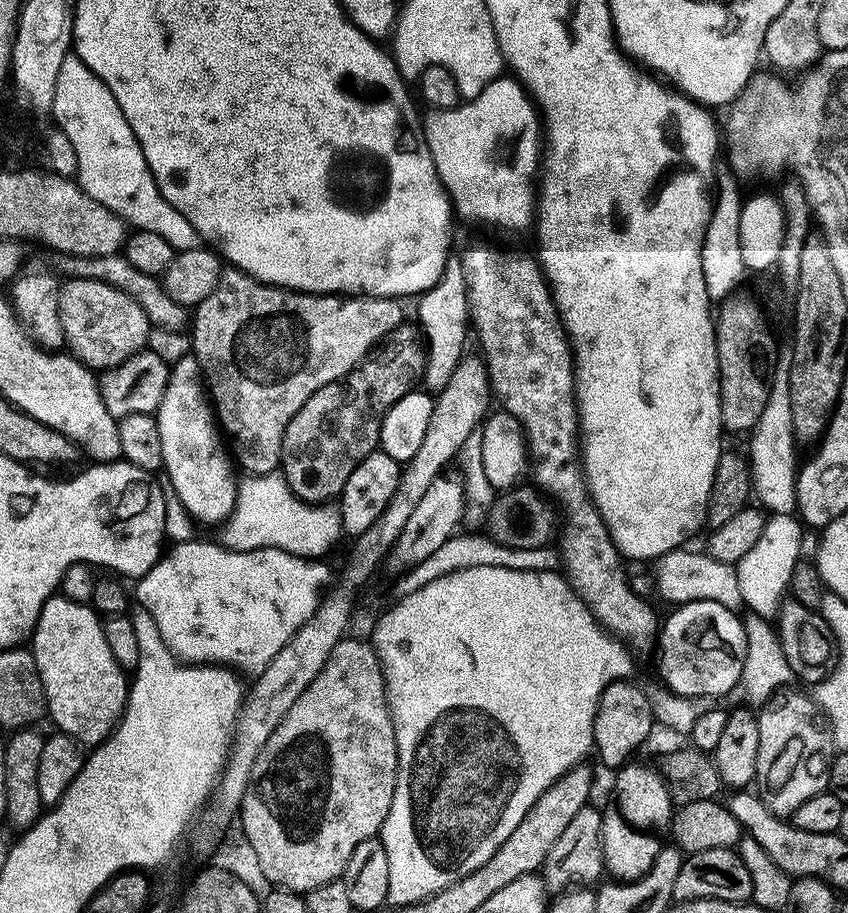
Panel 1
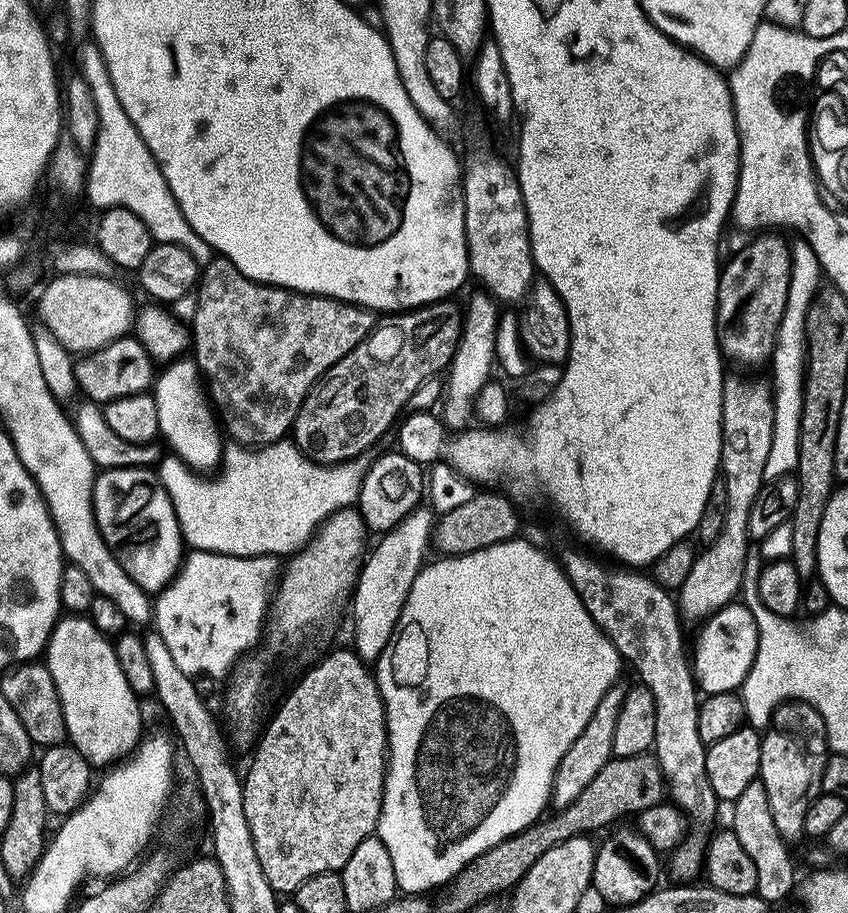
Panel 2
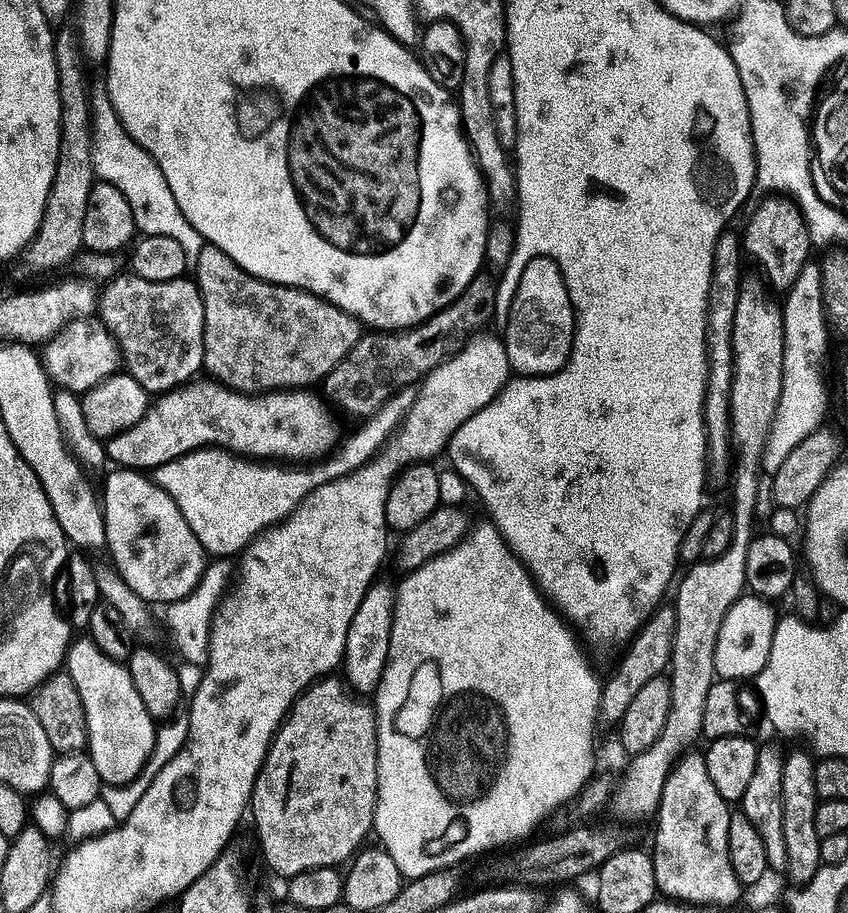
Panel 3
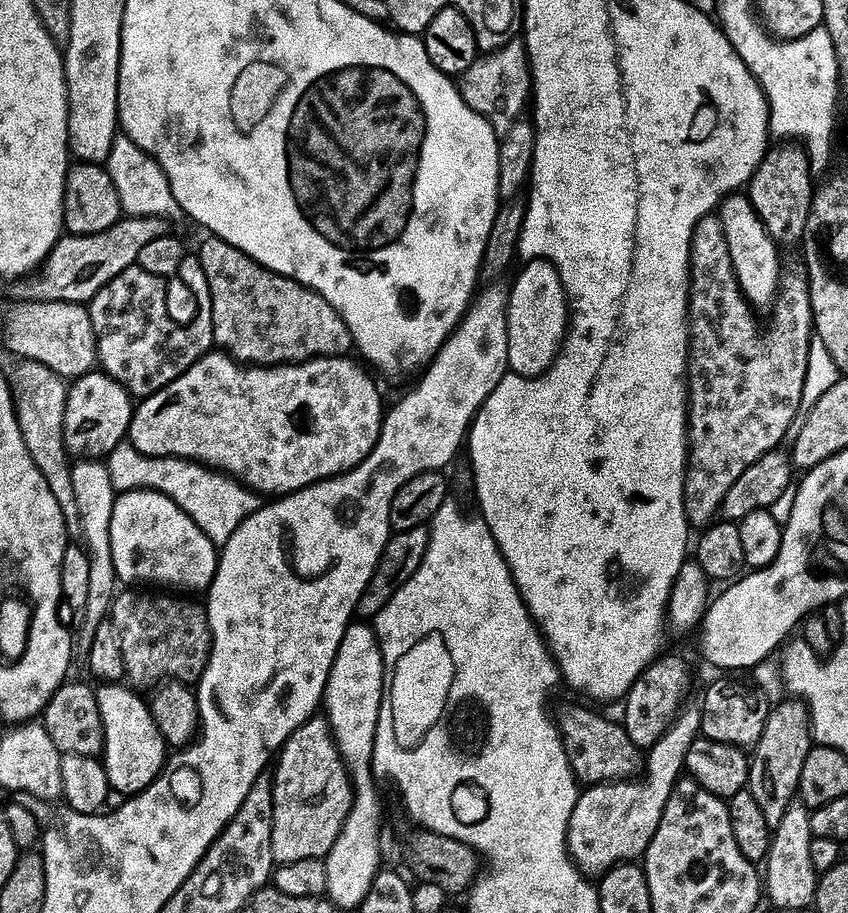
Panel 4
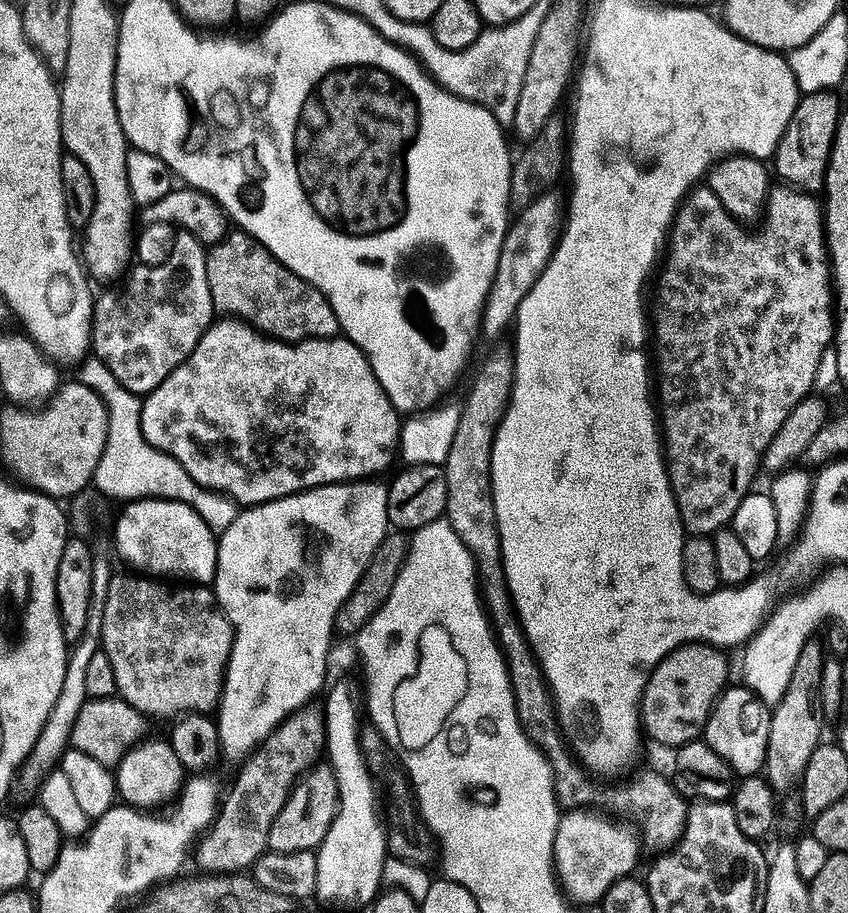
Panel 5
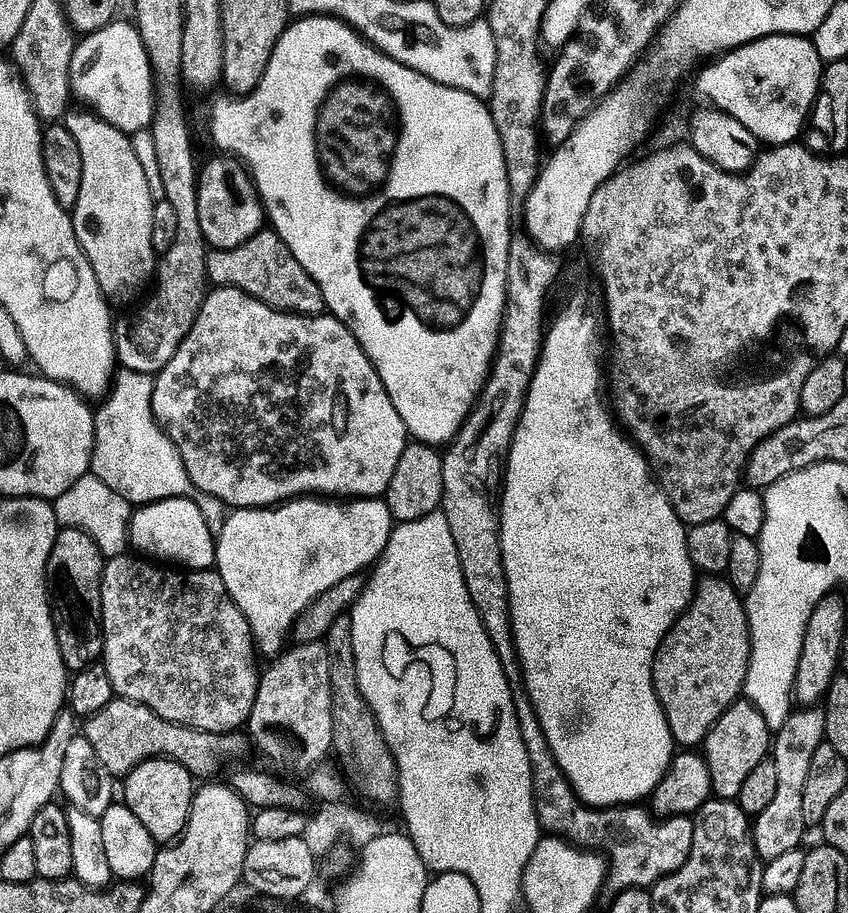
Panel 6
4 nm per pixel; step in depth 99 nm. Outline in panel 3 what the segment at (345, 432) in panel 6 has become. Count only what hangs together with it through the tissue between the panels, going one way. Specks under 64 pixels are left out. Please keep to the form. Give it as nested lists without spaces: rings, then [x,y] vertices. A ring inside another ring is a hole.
[[[197,378],[183,388],[165,392],[136,428],[107,441],[108,458],[124,470],[155,470],[191,452],[214,447],[257,462],[291,462],[296,466],[320,462],[337,451],[342,435],[332,417],[333,409],[314,393],[285,390],[245,396],[211,378]]]

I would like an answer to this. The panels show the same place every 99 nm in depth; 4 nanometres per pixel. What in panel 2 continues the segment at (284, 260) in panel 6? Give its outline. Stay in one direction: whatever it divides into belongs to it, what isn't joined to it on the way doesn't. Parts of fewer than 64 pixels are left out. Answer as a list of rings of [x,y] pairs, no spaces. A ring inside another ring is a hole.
[[[213,258],[210,263],[203,265],[202,275],[198,283],[197,316],[190,324],[190,340],[194,345],[194,359],[200,368],[206,389],[217,411],[229,419],[228,430],[241,447],[261,448],[271,444],[281,443],[291,433],[295,425],[295,418],[304,405],[305,398],[314,391],[316,386],[328,375],[328,372],[346,358],[363,340],[367,340],[378,327],[377,313],[360,308],[357,304],[344,304],[340,300],[329,300],[327,296],[305,296],[302,292],[289,292],[287,288],[273,288],[270,284],[257,284],[255,280],[246,278],[234,262],[223,258]]]

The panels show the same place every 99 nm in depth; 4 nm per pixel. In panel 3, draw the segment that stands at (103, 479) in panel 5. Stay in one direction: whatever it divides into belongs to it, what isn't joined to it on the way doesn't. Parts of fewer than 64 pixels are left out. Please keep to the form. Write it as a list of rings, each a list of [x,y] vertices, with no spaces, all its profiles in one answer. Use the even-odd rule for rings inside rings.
[[[415,391],[397,392],[386,402],[386,406],[382,406],[382,410],[378,410],[376,416],[365,423],[368,424],[365,428],[358,429],[349,440],[347,437],[343,441],[335,455],[308,467],[257,462],[211,447],[191,452],[155,469],[154,479],[161,490],[170,494],[178,510],[182,510],[182,518],[186,518],[190,530],[194,530],[209,557],[236,558],[253,540],[295,514],[307,496],[366,467],[393,435],[401,431],[403,424],[400,423],[408,420],[415,401]]]

